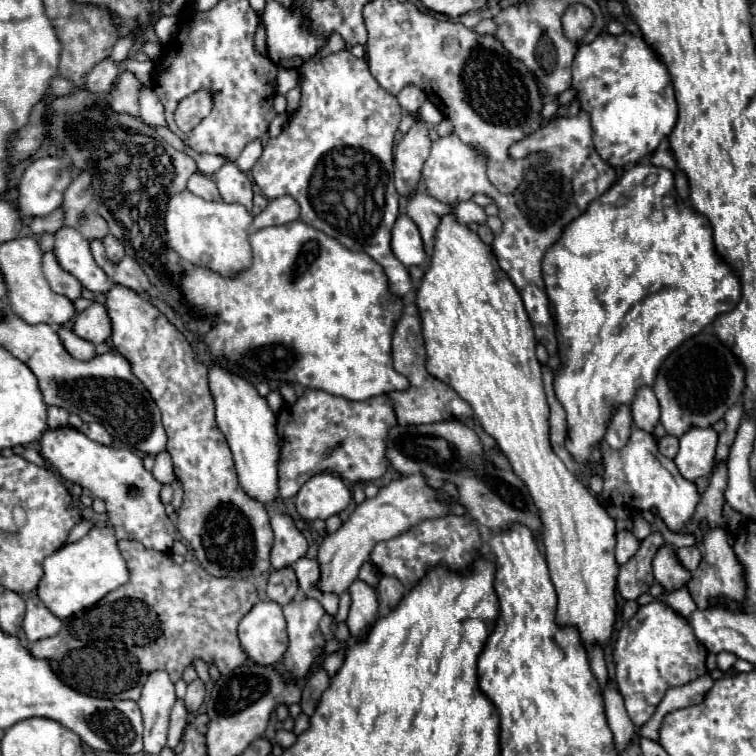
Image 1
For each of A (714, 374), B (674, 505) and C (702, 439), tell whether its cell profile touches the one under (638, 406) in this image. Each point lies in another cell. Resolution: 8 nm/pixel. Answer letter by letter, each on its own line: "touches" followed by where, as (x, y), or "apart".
A: touches (658, 403)
B: touches (643, 430)
C: apart

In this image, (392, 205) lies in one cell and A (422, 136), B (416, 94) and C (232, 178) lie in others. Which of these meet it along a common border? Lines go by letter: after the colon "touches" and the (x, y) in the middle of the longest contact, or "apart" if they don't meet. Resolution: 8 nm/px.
A: touches (393, 170)
B: touches (399, 105)
C: touches (252, 180)

